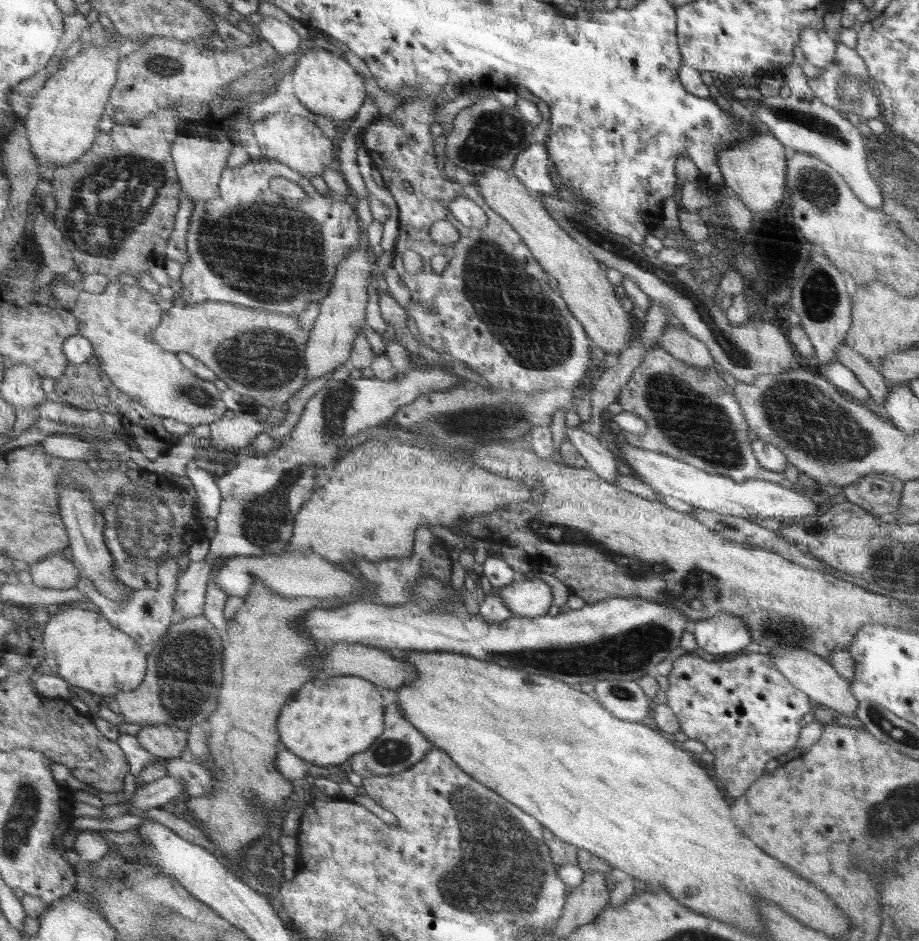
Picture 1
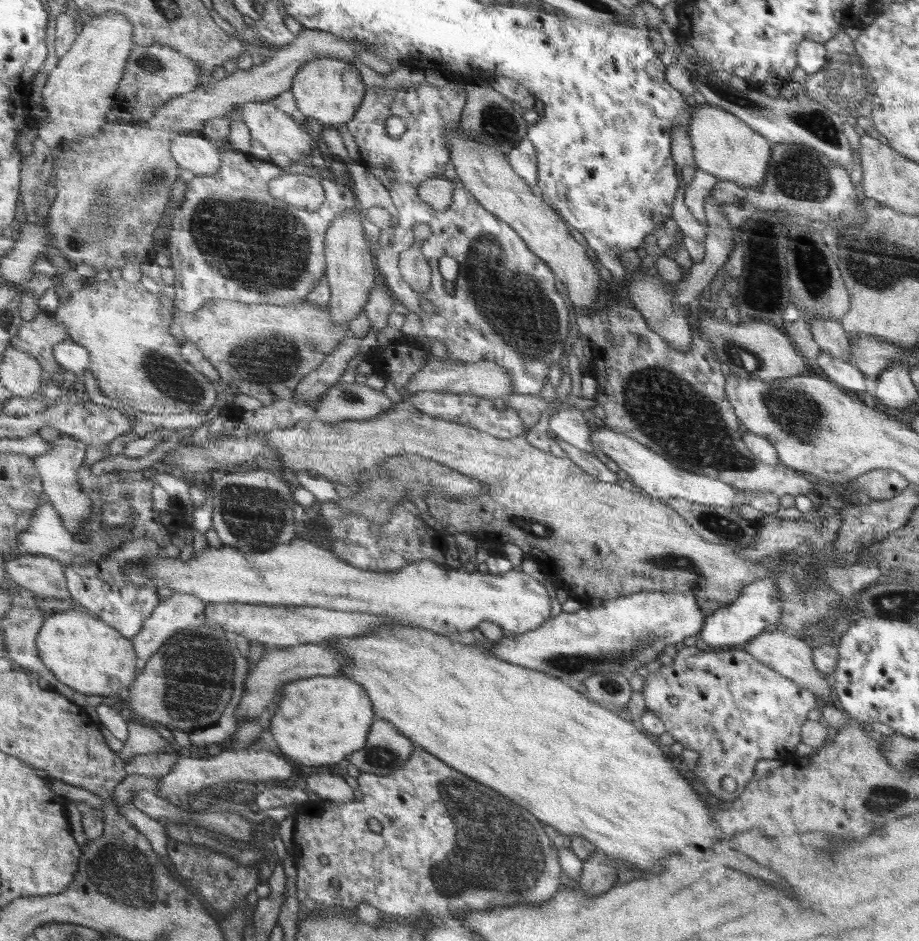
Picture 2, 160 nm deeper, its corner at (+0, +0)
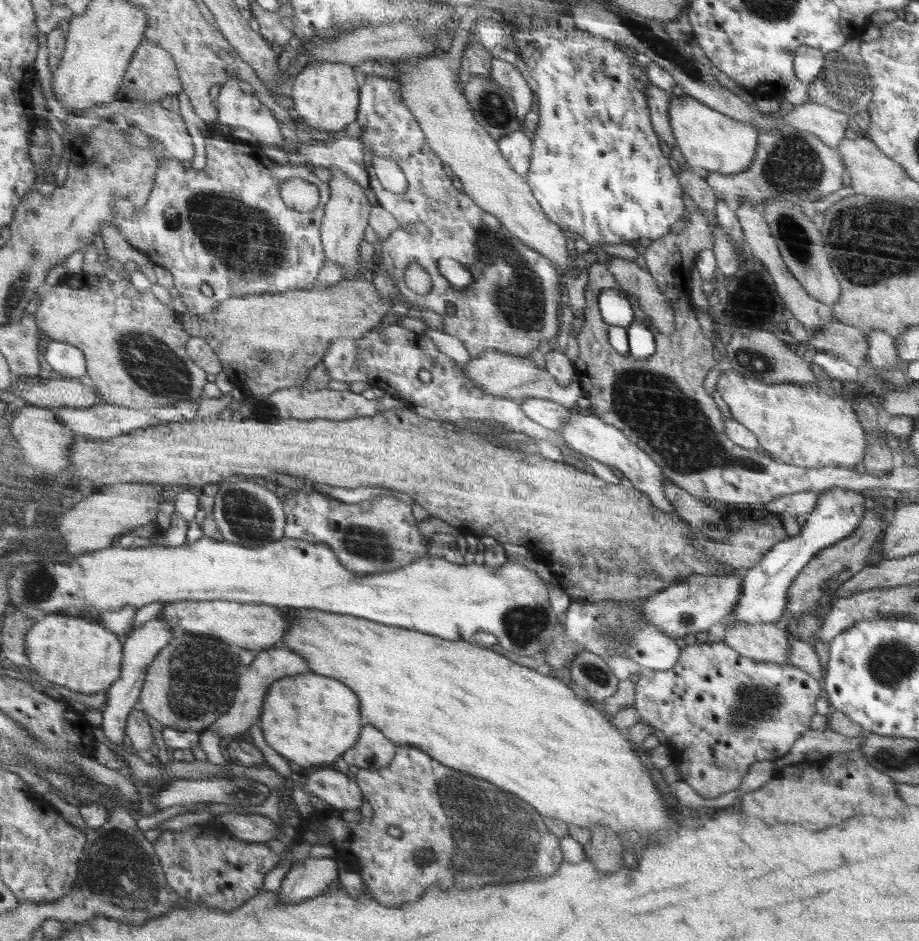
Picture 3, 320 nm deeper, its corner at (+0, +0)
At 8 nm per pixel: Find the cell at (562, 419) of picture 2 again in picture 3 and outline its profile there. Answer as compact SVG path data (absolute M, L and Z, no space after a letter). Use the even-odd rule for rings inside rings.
M534 397L521 399L520 408L530 420L555 431L574 413L573 408L562 406L553 400Z

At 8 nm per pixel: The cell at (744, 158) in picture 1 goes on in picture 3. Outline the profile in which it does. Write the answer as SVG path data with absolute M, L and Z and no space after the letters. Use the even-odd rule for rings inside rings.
M686 94L672 96L667 115L677 148L680 148L688 165L722 174L741 173L752 166L758 140L758 128L752 123L746 126L742 121L730 118Z

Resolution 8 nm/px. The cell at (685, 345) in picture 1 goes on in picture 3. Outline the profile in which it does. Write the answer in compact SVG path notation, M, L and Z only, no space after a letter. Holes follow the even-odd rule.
M616 256L608 258L608 266L605 268L616 279L619 290L636 297L654 329L666 336L674 332L672 309L648 271L640 268L635 262Z

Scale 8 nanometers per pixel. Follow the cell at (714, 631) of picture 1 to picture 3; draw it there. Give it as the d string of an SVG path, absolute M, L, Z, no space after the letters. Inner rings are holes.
M828 489L817 495L817 505L806 516L806 523L796 536L777 542L758 565L743 570L744 579L741 598L737 608L728 619L745 623L775 623L780 625L787 601L787 590L796 575L812 560L812 557L823 548L850 536L863 521L866 506L870 498L866 493Z

